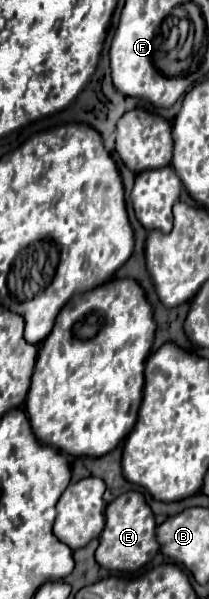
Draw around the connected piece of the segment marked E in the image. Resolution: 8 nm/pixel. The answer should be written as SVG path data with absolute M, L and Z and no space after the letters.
M127 491L111 501L105 509L105 529L99 537L99 547L95 559L101 567L109 571L137 571L147 561L151 561L157 551L159 543L155 539L155 515L151 507L145 503L145 497L137 491Z

